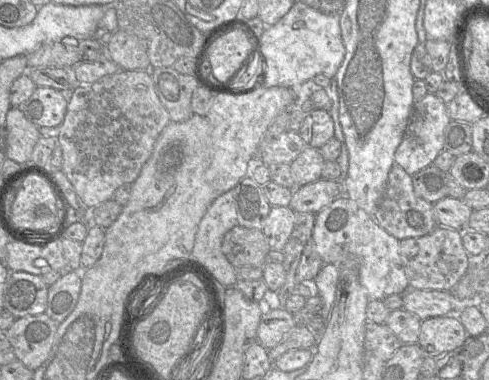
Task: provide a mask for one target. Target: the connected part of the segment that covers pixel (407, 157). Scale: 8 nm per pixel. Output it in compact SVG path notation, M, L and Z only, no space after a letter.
M427 93L420 101L416 101L403 139L395 151L394 163L411 176L431 165L444 150L444 132L450 121L447 104L435 93Z

